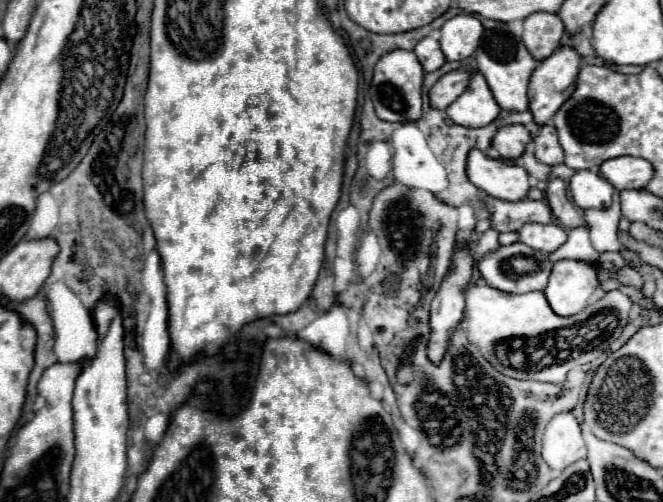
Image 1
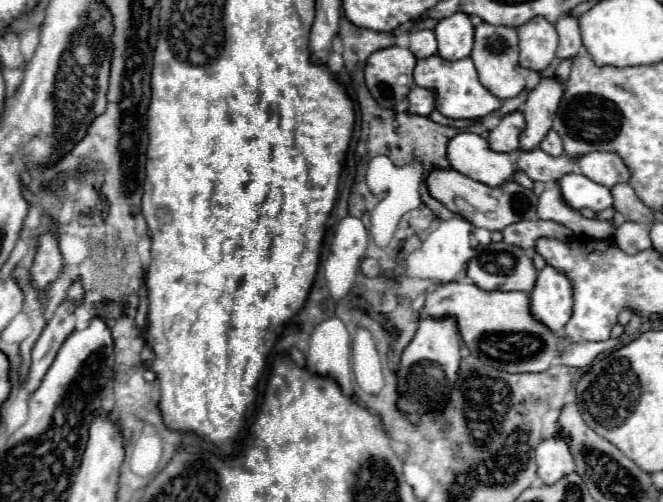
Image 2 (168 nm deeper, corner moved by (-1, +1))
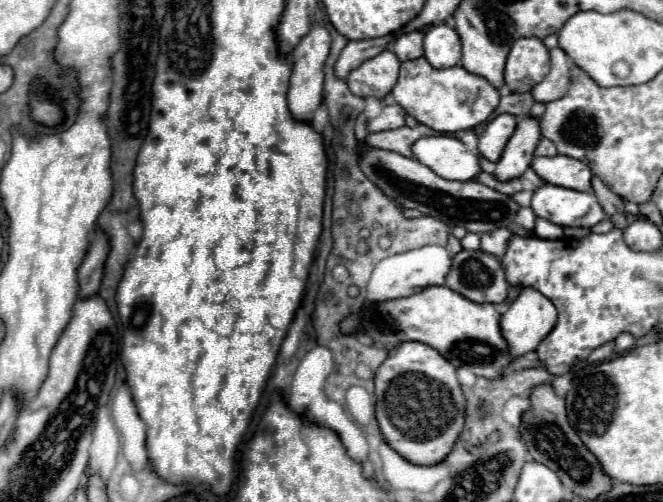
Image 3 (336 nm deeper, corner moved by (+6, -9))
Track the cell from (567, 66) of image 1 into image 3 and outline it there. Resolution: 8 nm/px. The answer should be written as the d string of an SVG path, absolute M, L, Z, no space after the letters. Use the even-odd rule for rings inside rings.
M524 116L512 138L508 140L502 158L496 162L496 178L498 180L512 180L520 178L526 168L530 168L534 150L540 142L540 120L534 116Z

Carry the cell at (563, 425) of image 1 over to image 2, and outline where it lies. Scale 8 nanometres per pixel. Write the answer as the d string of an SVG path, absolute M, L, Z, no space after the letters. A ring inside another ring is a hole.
M551 436L543 440L535 452L535 464L537 464L537 476L547 486L555 484L557 480L575 470L569 444L563 436Z

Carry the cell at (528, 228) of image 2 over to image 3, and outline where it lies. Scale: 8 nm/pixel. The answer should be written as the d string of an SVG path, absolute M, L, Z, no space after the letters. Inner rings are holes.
M500 228L500 230L494 230L494 232L488 232L488 234L482 234L482 250L496 256L496 258L502 258L506 254L506 248L508 248L508 242L514 238L516 234L508 228Z

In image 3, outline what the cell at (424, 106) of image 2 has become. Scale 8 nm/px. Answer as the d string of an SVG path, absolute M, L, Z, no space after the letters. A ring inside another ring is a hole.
M400 104L384 106L378 118L368 120L368 130L370 132L380 132L380 130L394 130L406 124L406 110Z

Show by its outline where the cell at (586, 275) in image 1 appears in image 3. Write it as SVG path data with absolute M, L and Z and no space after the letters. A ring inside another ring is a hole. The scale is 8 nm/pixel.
M522 288L520 296L506 308L500 320L502 336L510 344L512 356L522 356L536 346L552 332L556 326L558 310L538 290Z

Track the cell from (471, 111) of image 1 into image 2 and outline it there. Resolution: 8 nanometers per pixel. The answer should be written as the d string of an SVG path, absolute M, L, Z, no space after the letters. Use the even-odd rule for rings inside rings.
M429 56L423 60L417 60L417 66L413 70L413 80L421 88L429 88L435 92L435 108L451 120L473 120L483 118L495 110L501 108L501 100L493 96L477 78L477 70L471 58L463 60L443 60L441 56Z

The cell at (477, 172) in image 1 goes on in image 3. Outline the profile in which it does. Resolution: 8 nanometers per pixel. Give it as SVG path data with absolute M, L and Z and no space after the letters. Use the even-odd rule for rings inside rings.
M454 136L420 138L412 150L416 160L448 180L470 182L482 172L482 156L470 152Z

